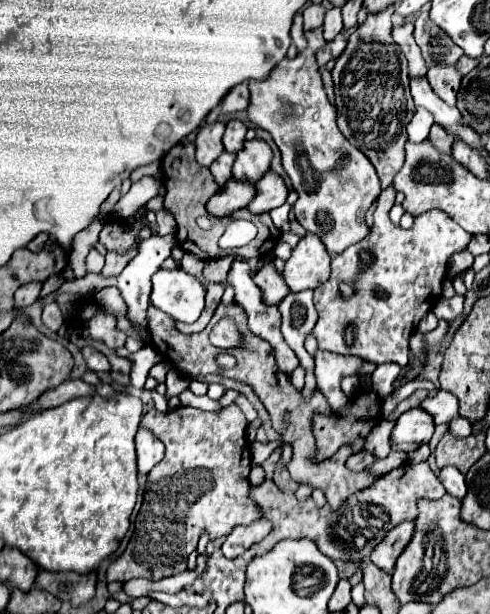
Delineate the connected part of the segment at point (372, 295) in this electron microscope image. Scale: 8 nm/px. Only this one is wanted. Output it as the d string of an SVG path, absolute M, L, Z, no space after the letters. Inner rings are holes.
M392 184L381 190L371 233L333 257L331 277L325 285L315 289L313 301L319 311L319 321L313 335L319 341L319 349L355 355L377 365L397 363L405 367L409 361L409 337L421 317L427 315L441 297L441 285L451 255L467 249L471 235L451 221L449 215L443 215L443 211L427 211L415 217L411 229L393 225L389 211L395 204L396 193ZM341 283L351 285L353 295L341 293Z

